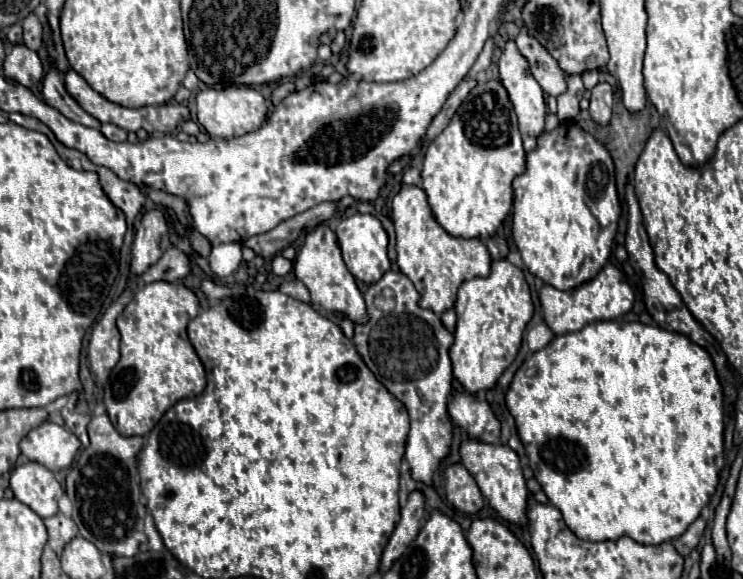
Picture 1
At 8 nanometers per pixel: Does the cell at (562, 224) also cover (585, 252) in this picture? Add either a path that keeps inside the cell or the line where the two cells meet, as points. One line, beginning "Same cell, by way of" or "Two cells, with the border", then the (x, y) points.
Same cell, by way of (561, 244), (581, 243)

